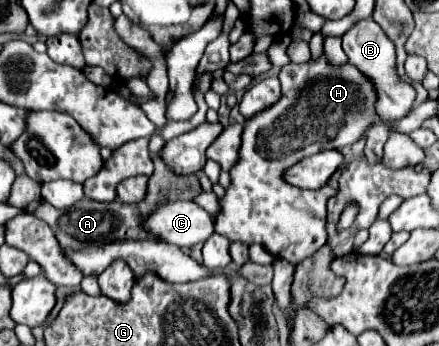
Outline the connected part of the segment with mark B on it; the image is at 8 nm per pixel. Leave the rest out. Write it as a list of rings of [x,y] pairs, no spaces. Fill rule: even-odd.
[[[366,18],[366,20],[358,20],[342,36],[342,48],[350,64],[356,66],[366,78],[372,80],[376,90],[376,114],[380,122],[388,124],[388,122],[402,120],[416,100],[416,90],[410,82],[404,82],[396,72],[396,50],[392,46],[392,40],[382,32],[382,28],[372,18]]]

